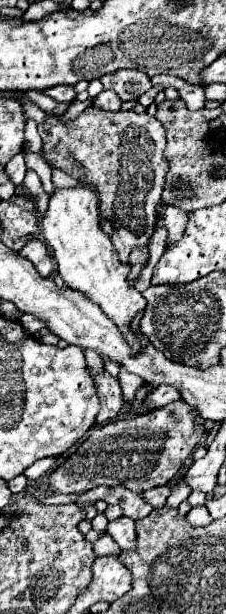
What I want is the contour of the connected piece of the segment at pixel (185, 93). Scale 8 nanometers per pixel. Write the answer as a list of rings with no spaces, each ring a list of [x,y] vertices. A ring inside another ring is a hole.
[[[157,75],[151,77],[150,81],[153,85],[162,84],[163,89],[170,86],[176,89],[180,93],[180,97],[186,101],[186,105],[188,105],[190,111],[202,111],[204,109],[206,97],[204,97],[204,89],[202,87],[190,85],[190,83],[186,83],[186,81],[182,81],[178,77],[170,75]]]

